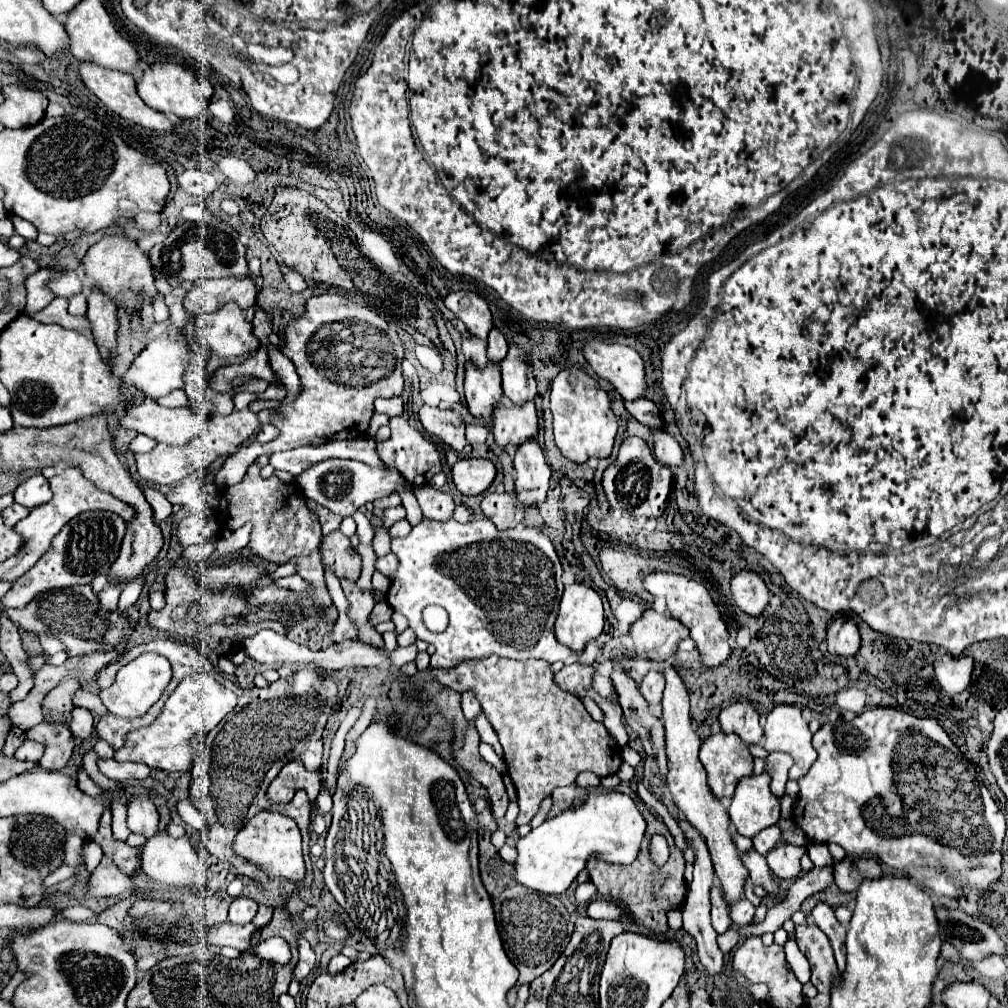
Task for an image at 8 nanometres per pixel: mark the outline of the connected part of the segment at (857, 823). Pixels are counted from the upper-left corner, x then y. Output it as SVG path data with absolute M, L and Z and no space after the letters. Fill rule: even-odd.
M876 707L876 709L866 709L864 713L856 715L852 721L838 719L836 723L828 723L820 727L814 737L812 737L812 747L818 751L816 763L810 767L810 771L798 779L800 785L800 795L798 795L798 809L794 813L796 825L806 833L810 841L816 843L838 843L840 847L846 849L848 855L860 857L860 855L876 855L882 863L888 867L904 873L906 877L912 877L922 889L928 889L936 895L950 895L954 899L968 899L972 893L974 897L984 897L988 887L996 883L1002 875L1002 839L1006 831L1006 821L1002 811L996 807L990 791L986 789L982 777L974 769L974 765L960 753L960 749L952 743L952 739L946 735L946 731L934 721L934 719L918 719L908 713L902 713L892 707Z

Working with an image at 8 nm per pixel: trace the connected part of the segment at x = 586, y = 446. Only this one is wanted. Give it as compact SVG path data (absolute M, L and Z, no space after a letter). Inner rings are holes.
M578 367L564 369L552 381L550 401L554 415L554 441L566 459L582 465L590 457L596 459L610 457L618 423L614 413L610 411L610 399L606 391L598 387L596 379L592 379L588 373L584 373Z

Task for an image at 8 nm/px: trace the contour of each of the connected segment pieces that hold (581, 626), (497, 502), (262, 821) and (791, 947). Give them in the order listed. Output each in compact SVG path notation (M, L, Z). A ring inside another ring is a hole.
M582 583L568 585L560 599L554 625L556 639L574 653L582 653L584 647L602 633L602 627L604 611L600 595Z
M508 493L486 495L480 503L480 509L498 529L512 529L524 519L524 509L516 503L516 497Z
M260 811L258 815L254 815L244 825L244 829L240 829L240 833L234 837L232 849L248 863L262 869L270 879L284 877L284 879L299 883L306 875L300 831L290 817L284 817L280 813Z
M788 939L786 945L784 945L784 949L786 949L786 959L788 959L788 963L790 963L796 979L798 979L802 985L808 983L808 981L810 981L810 965L808 965L808 959L800 953L796 941L794 941L794 939Z

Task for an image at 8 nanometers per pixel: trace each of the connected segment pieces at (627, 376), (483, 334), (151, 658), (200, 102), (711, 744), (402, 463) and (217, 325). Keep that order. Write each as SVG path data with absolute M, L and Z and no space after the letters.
M588 341L582 347L582 355L600 379L614 385L624 401L634 401L644 395L644 361L632 347Z
M458 291L458 293L450 293L444 299L444 303L468 327L468 331L472 335L486 341L494 323L492 323L488 303L482 297L478 297L476 293L470 293L470 291Z
M154 653L140 655L138 659L130 661L128 665L124 665L124 667L118 671L114 685L100 691L100 699L102 699L104 707L106 707L112 715L128 717L128 719L142 717L142 715L150 709L150 705L156 703L156 699L160 699L160 695L162 695L162 691L166 689L170 677L172 677L170 663L168 663L162 655L154 655Z
M156 63L138 83L138 95L146 101L148 107L158 109L160 113L174 113L180 119L196 119L208 111L208 105L214 95L214 88L206 78L198 81L192 71L176 63Z
M714 733L702 749L700 761L708 773L708 787L716 799L732 797L734 787L742 777L752 775L752 755L740 737Z
M392 417L390 419L390 429L392 429L392 437L388 441L378 443L378 447L376 447L378 455L386 465L396 467L410 485L422 487L432 479L434 473L442 471L440 453L438 453L436 445L432 441L428 441L420 431L416 431L404 417Z
M228 303L216 313L194 317L194 341L206 343L220 359L254 353L260 345L252 331L252 323L244 319L244 311L236 303Z

